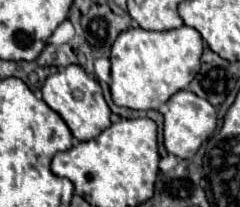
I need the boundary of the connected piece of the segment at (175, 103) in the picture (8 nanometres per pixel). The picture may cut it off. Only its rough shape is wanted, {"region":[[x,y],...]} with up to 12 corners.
{"region":[[190,90],[168,100],[164,146],[192,158],[216,130],[216,110]]}

